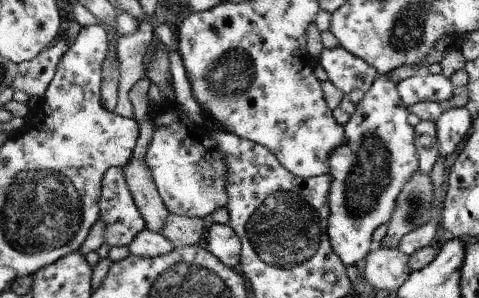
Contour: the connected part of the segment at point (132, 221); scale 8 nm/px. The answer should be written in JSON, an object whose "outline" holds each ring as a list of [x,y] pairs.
{"outline":[[[111,167],[104,175],[103,199],[100,200],[102,219],[106,225],[104,239],[110,247],[123,247],[132,243],[132,240],[146,230],[146,224],[141,213],[138,211],[131,193],[127,188],[126,180],[123,175],[123,167]]]}

